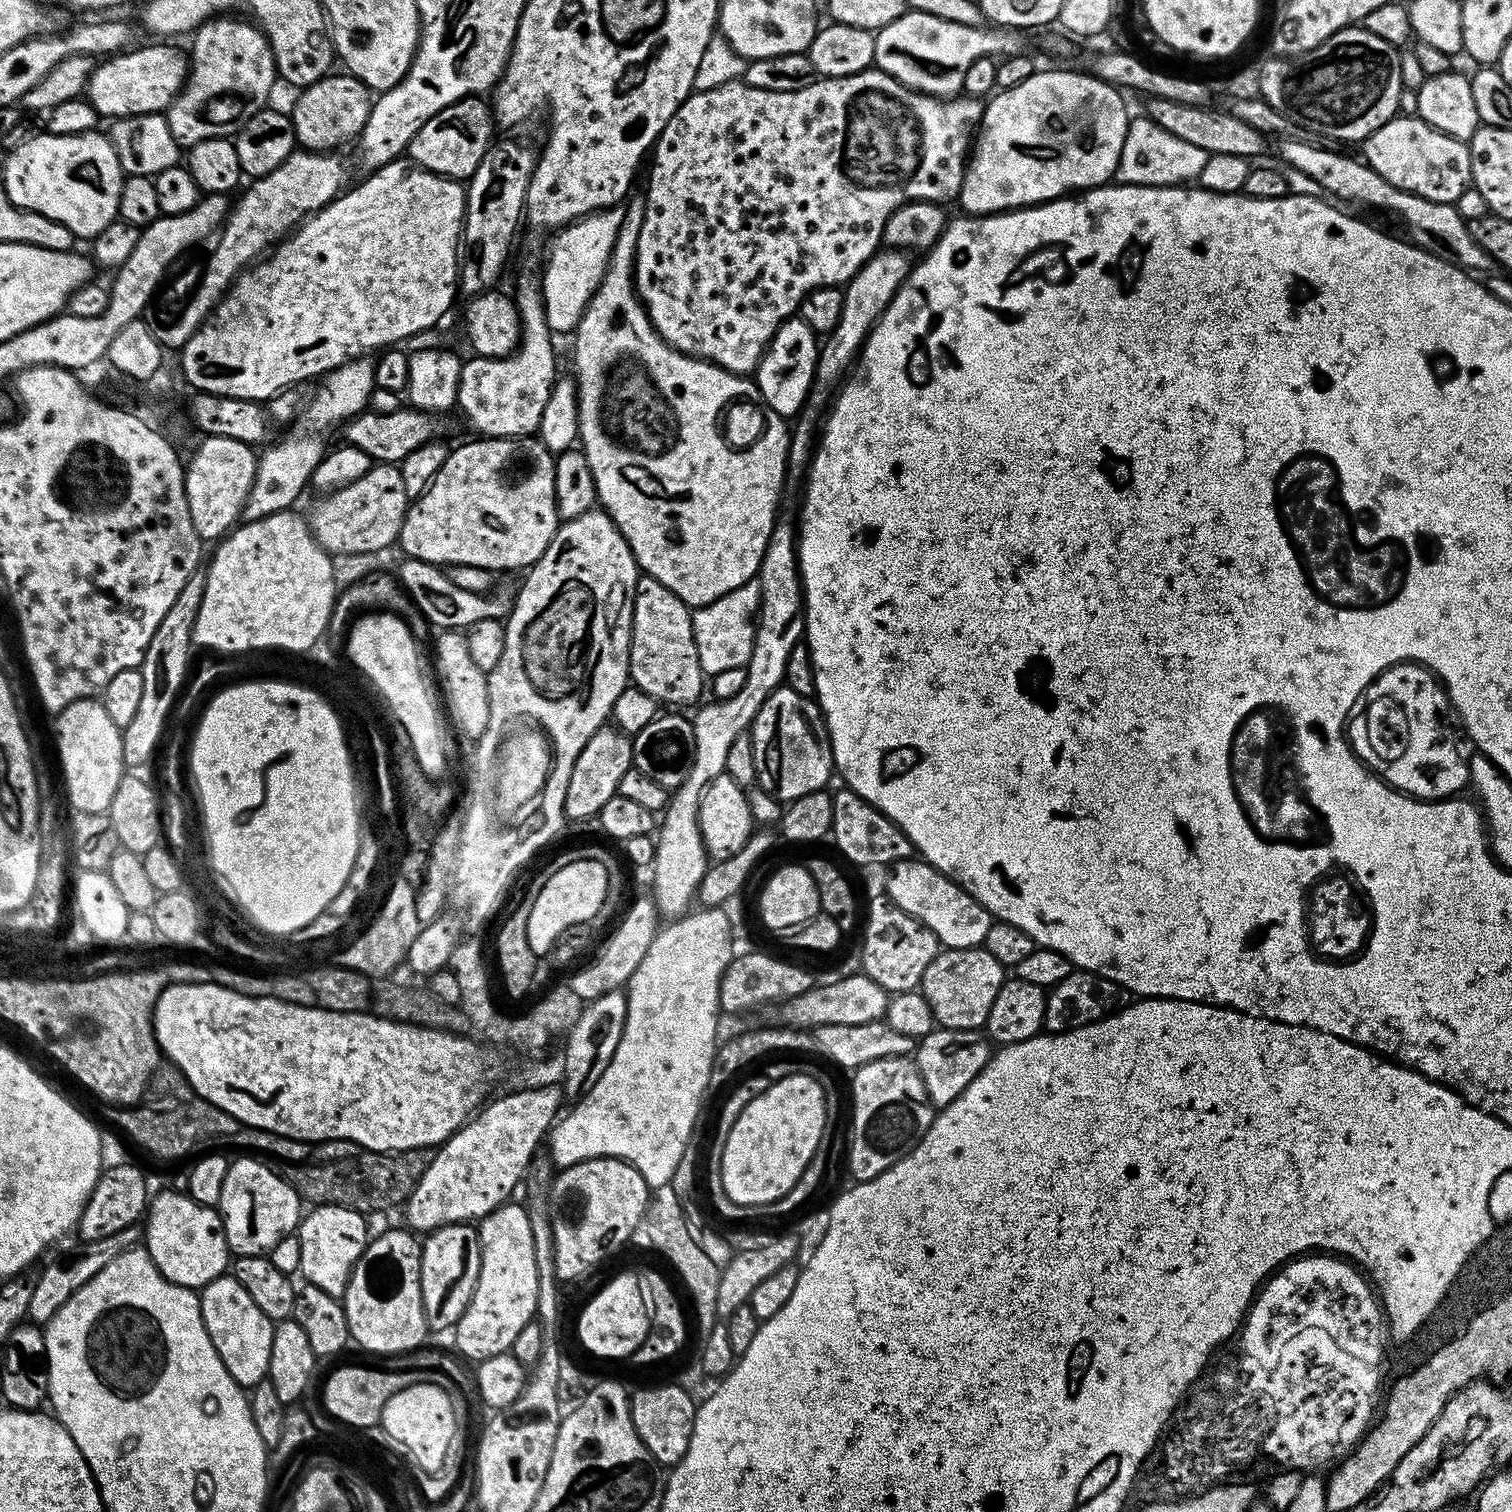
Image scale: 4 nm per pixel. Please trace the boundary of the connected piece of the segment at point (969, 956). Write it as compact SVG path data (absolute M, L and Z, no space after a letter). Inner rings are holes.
M983 946L978 948L944 948L926 966L919 991L924 993L930 1010L934 1010L937 1025L954 1030L975 1030L982 1014L994 1006L1006 979L1006 968Z

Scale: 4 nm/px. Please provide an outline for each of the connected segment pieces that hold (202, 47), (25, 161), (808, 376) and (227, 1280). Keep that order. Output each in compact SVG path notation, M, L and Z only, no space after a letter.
M221 14L200 25L191 37L193 40L188 79L166 109L170 130L182 146L191 146L198 140L235 137L247 120L254 118L254 114L265 108L269 103L268 95L271 94L272 87L278 84L272 47L268 45L263 32L251 19L235 20L236 18L232 14Z
M93 130L74 134L73 136L29 135L22 146L11 149L4 160L4 180L2 186L17 208L26 208L29 212L37 212L46 218L64 224L72 232L73 237L96 237L106 230L112 221L117 219L120 210L120 195L126 173L120 168L118 154L114 154L114 146L103 131Z
M797 314L783 320L756 364L754 379L764 404L782 417L799 417L801 408L808 401L808 391L812 389L812 379L816 376L816 359L819 356L818 333L806 323L803 316Z
M230 1274L222 1275L205 1284L199 1289L198 1296L200 1317L206 1326L206 1334L214 1350L218 1350L218 1358L222 1358L228 1373L241 1386L259 1384L267 1377L270 1366L274 1321L266 1318L262 1310L258 1310L254 1298L250 1298L242 1284Z

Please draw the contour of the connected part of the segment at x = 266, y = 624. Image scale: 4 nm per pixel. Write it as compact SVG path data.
M295 511L275 512L261 520L250 520L233 527L227 536L223 537L215 545L216 553L212 556L208 568L206 564L206 590L202 594L202 606L198 610L198 618L195 626L197 636L204 640L203 645L215 644L223 648L248 648L248 645L264 644L283 644L288 645L289 649L305 648L305 645L312 644L316 640L317 633L325 626L325 616L328 614L328 606L331 604L332 594L332 575L337 569L332 564L333 557L325 548L321 546L312 535L312 530L307 519L295 516Z

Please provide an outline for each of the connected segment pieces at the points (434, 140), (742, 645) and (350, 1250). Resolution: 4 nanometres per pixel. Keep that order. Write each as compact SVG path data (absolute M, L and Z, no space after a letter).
M468 97L444 107L438 114L425 120L424 130L419 131L408 143L407 157L417 167L428 172L448 176L454 180L463 181L471 179L479 162L492 145L495 119L491 107L479 97Z
M751 579L723 595L712 603L704 604L692 612L692 629L695 645L698 646L699 662L705 675L713 676L730 670L745 667L753 653L753 640L756 633L755 619L759 615L761 586L757 579Z
M322 1204L311 1209L312 1213L305 1215L298 1225L298 1237L301 1242L301 1262L299 1275L307 1283L314 1285L318 1290L326 1290L326 1294L340 1298L343 1297L348 1279L352 1277L354 1266L358 1262L358 1258L364 1252L364 1247L370 1239L370 1231L368 1232L368 1224L365 1213L355 1212L349 1208L342 1206L330 1206Z

